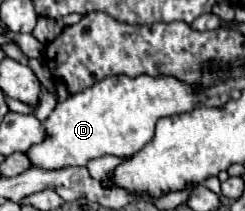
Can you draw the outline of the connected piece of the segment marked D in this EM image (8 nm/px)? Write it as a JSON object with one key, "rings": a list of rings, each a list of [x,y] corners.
{"rings":[[[111,76],[103,78],[97,82],[93,88],[87,88],[85,92],[73,94],[67,100],[59,102],[55,110],[49,114],[47,120],[41,122],[45,130],[45,138],[39,144],[33,144],[25,154],[31,162],[33,168],[43,168],[43,170],[61,170],[67,166],[85,166],[89,160],[99,158],[99,156],[119,156],[127,158],[139,152],[145,144],[153,140],[155,134],[155,124],[159,118],[171,116],[171,114],[181,114],[193,110],[197,90],[189,84],[181,84],[179,80],[173,80],[171,76],[137,76],[137,80],[129,80],[127,76]]]}

